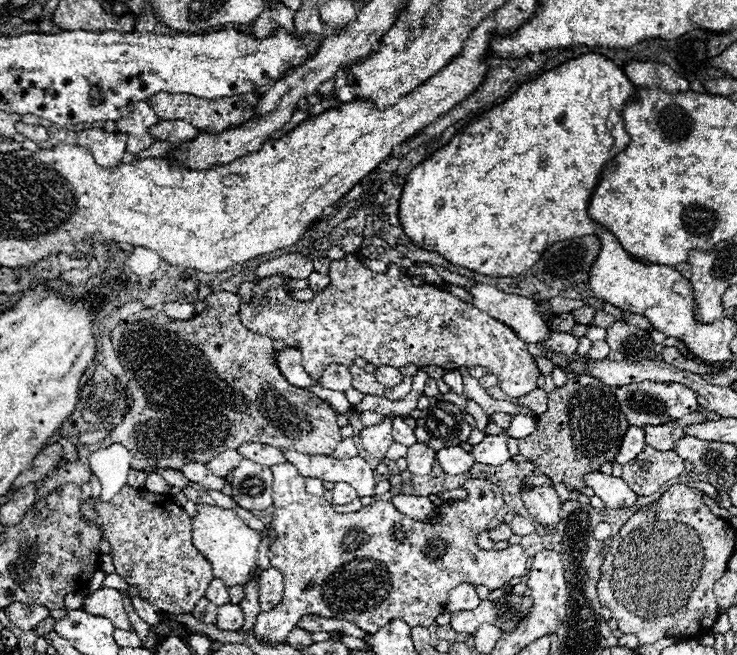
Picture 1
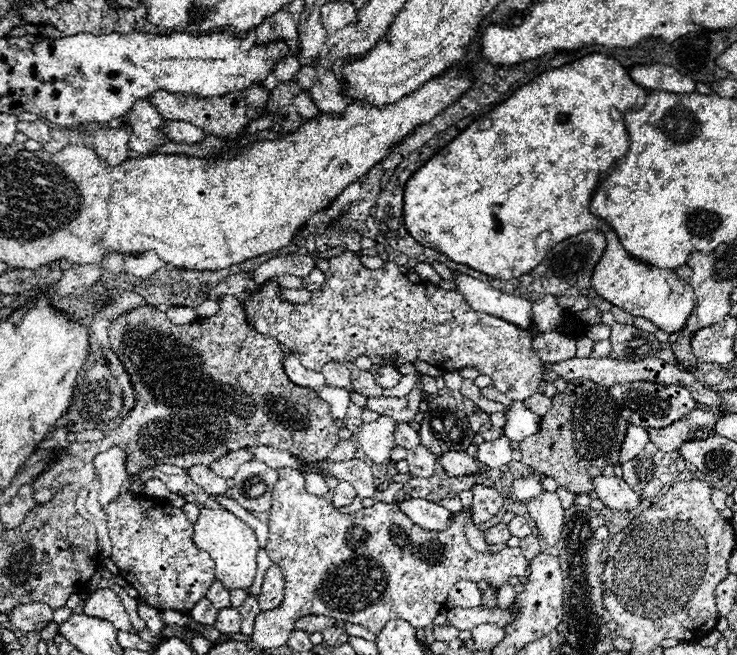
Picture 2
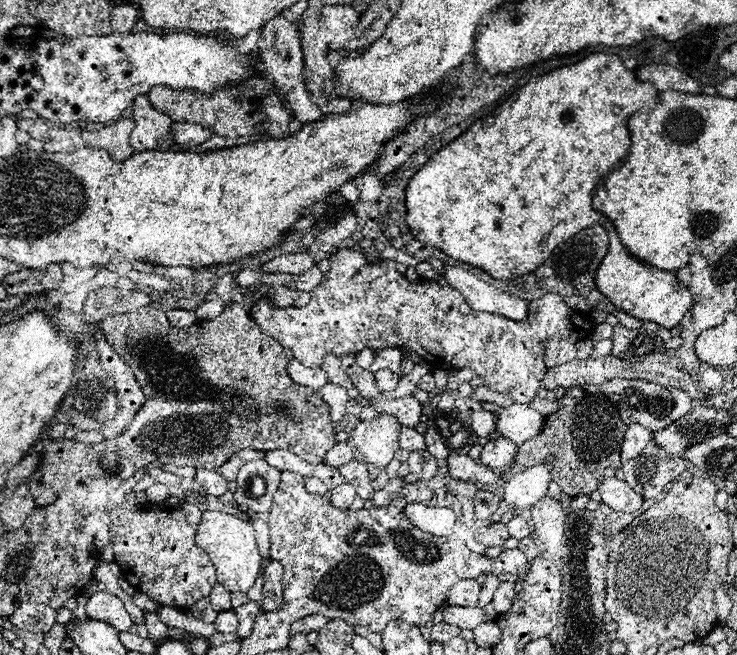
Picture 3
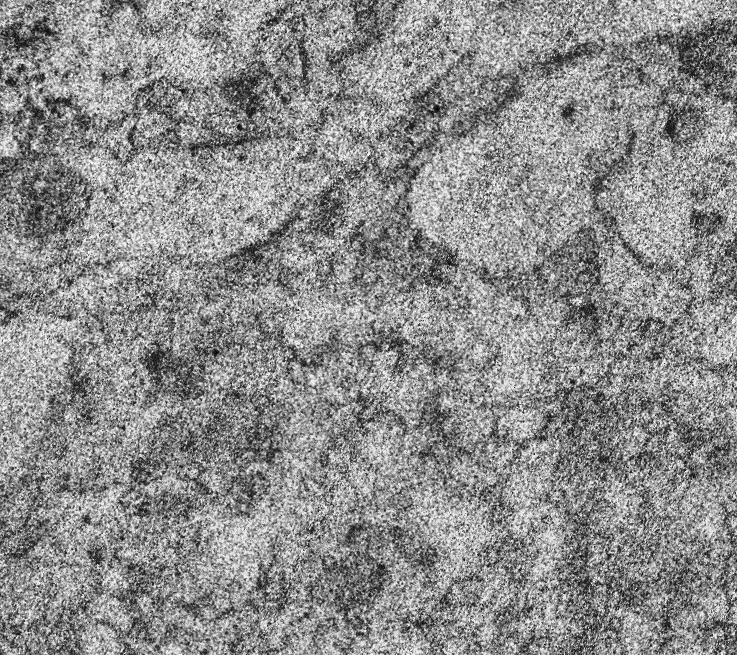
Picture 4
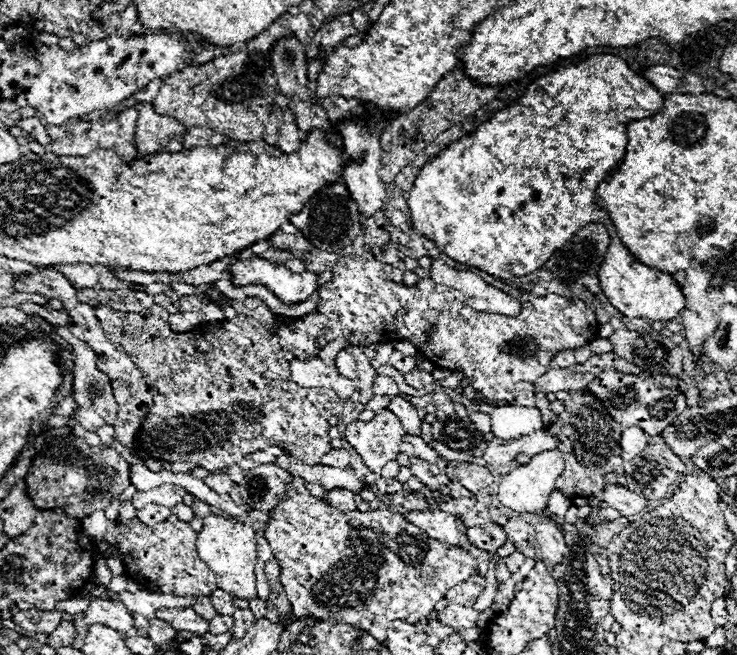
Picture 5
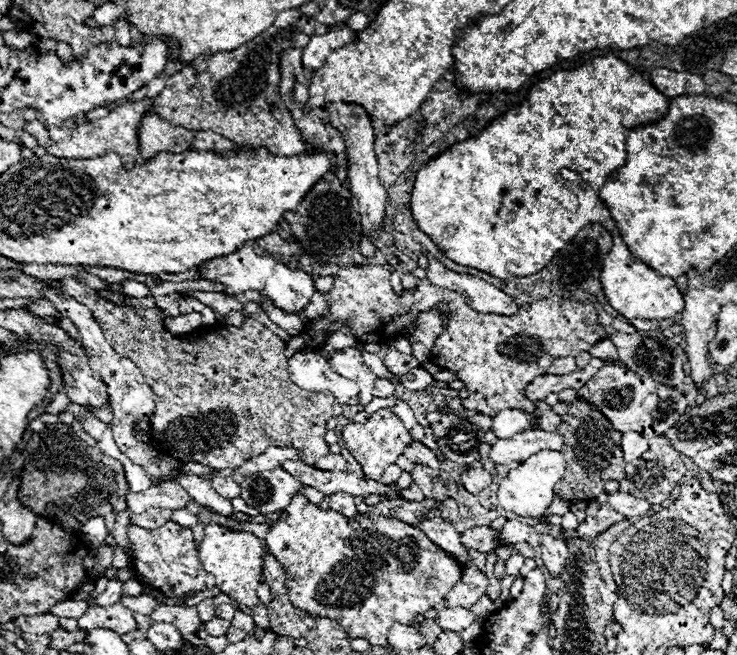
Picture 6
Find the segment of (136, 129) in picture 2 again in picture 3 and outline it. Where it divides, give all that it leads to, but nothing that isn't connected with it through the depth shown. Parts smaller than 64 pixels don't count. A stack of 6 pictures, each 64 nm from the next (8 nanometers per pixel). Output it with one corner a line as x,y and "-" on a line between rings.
138,96
132,104
134,130
130,134
130,144
134,152
146,150
166,150
174,144
170,124
172,120
158,112
146,96

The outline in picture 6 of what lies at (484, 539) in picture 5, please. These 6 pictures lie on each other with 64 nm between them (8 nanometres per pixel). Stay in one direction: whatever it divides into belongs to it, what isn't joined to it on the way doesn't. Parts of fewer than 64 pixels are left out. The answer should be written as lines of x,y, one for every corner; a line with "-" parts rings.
476,526
476,528
470,528
470,530
462,532
460,534
460,542
466,548
478,550
478,552
490,552
496,546
496,536
498,534
500,532
490,530
488,526

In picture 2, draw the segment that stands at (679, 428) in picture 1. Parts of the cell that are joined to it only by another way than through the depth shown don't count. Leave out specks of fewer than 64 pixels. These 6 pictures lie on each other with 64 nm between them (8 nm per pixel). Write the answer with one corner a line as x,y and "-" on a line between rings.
688,418
676,420
676,424
670,424
668,428
650,428
650,442
662,450
662,452
674,452
688,440
700,440
702,432
708,432
708,428
702,428
698,424
692,424

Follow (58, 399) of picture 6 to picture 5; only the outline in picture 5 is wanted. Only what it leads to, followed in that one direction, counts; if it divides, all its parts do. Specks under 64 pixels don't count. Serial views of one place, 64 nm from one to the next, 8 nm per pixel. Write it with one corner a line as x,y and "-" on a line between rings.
69,396
64,398
57,404
57,406
53,410
53,413
55,415
70,417
73,416
78,407
78,404
74,402
72,396

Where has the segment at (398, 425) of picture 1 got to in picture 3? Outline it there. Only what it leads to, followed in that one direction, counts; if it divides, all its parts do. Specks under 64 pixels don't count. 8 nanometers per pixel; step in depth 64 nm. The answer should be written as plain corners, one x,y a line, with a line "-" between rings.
400,428
400,448
410,452
410,450
424,450
424,436
416,432
414,428

